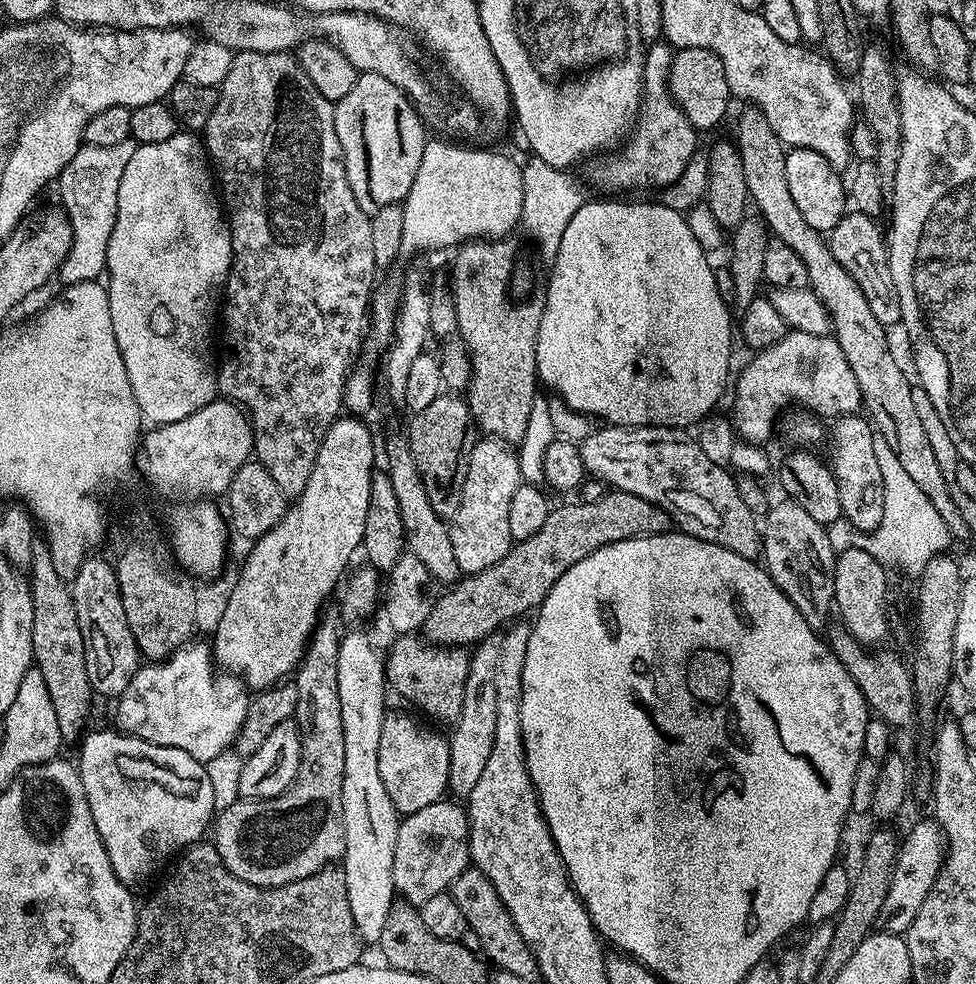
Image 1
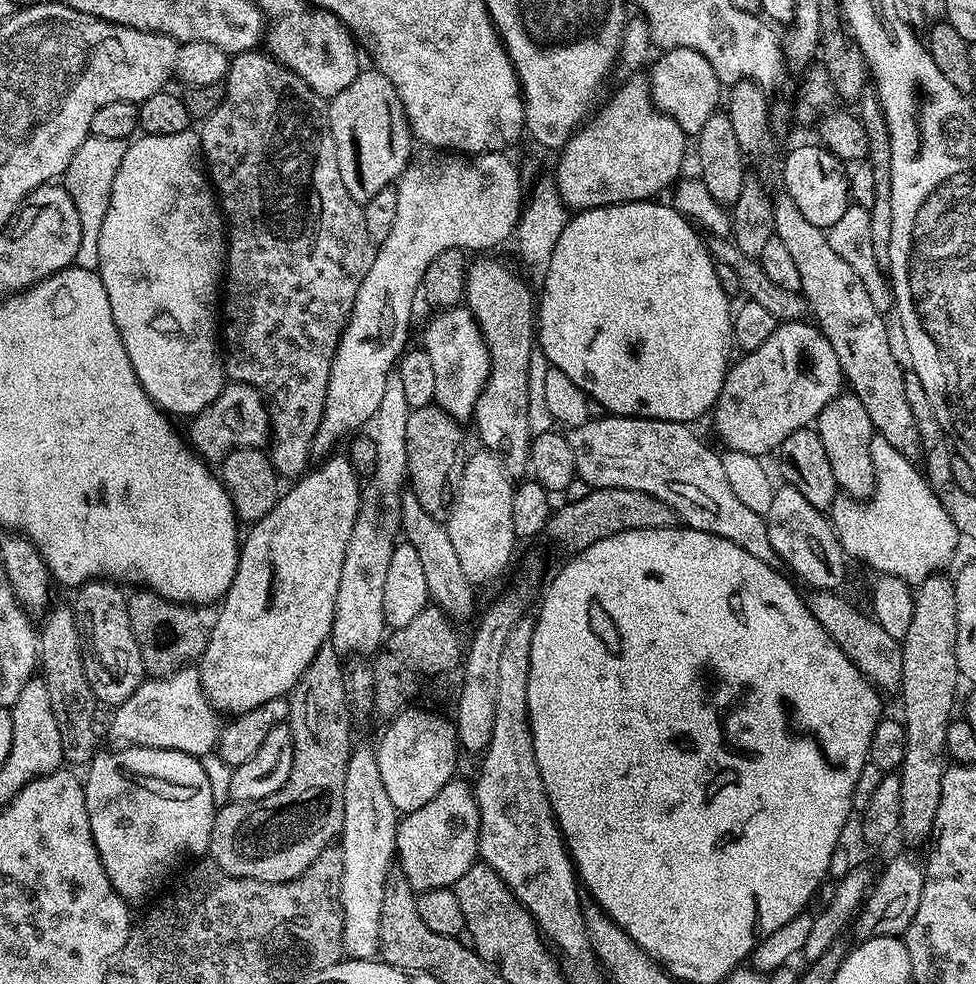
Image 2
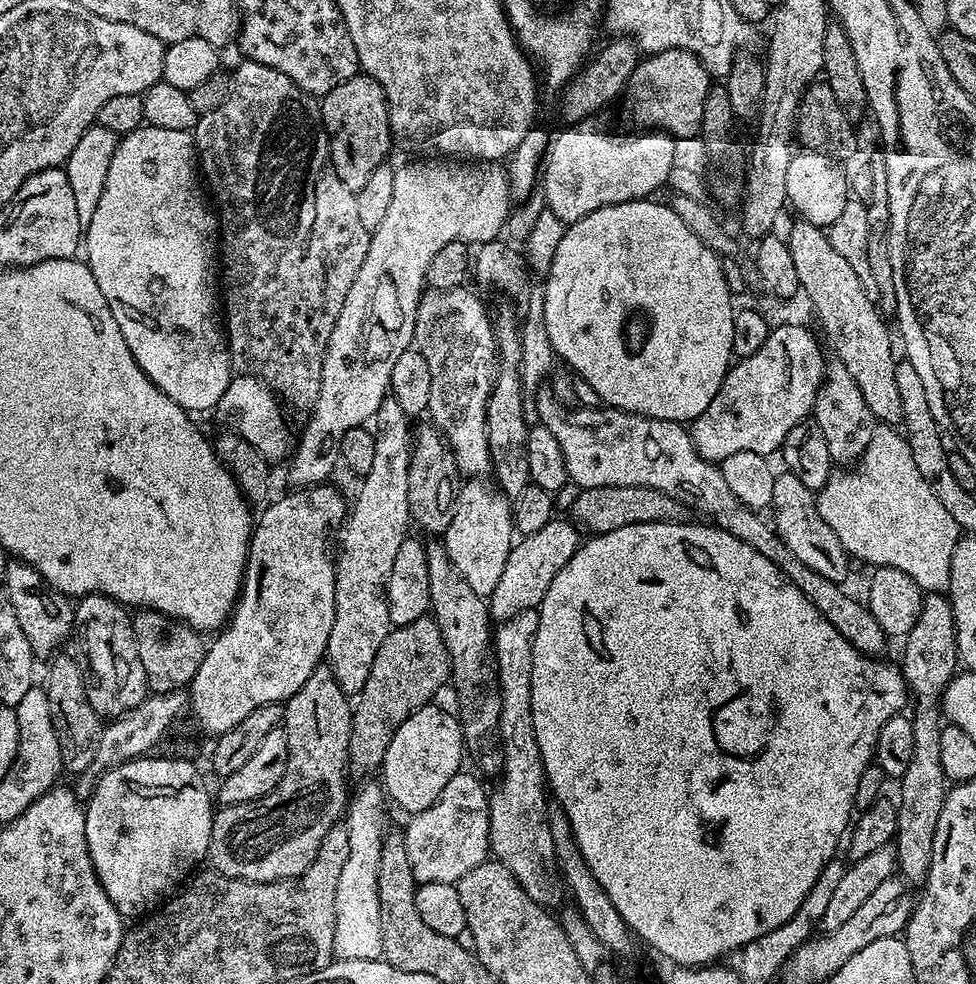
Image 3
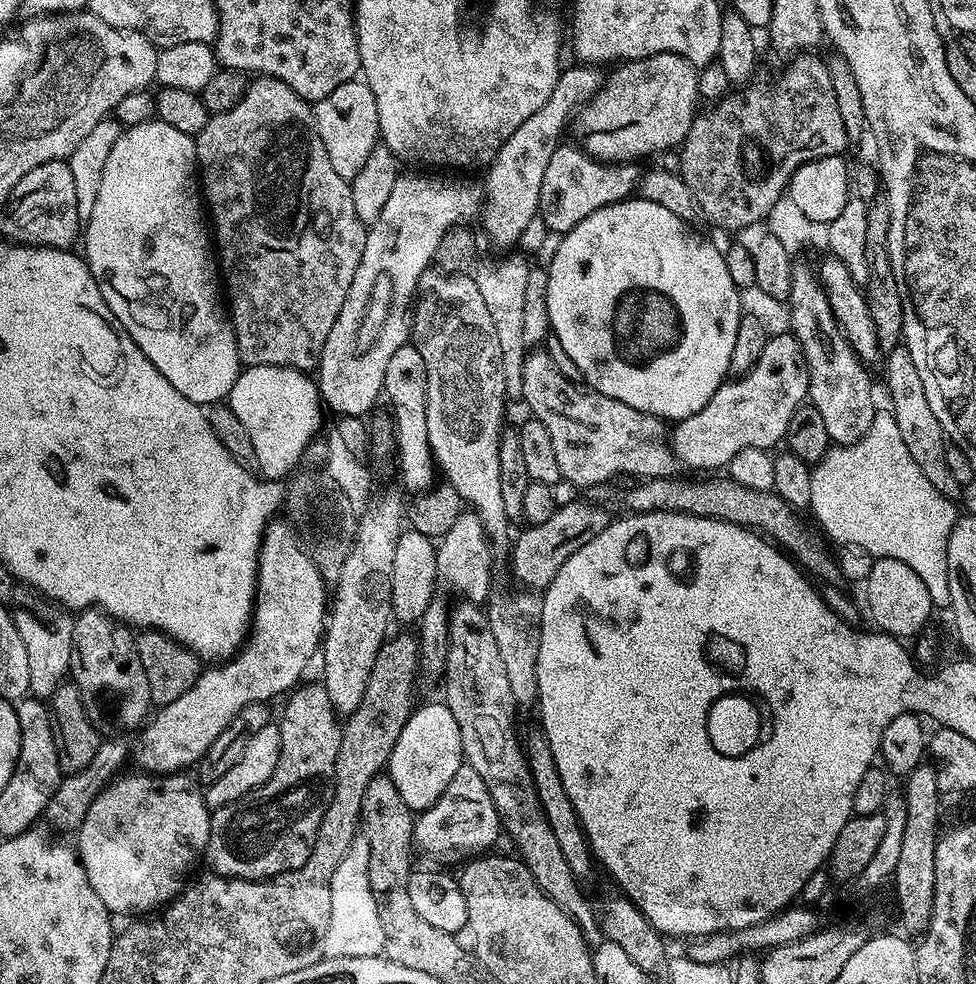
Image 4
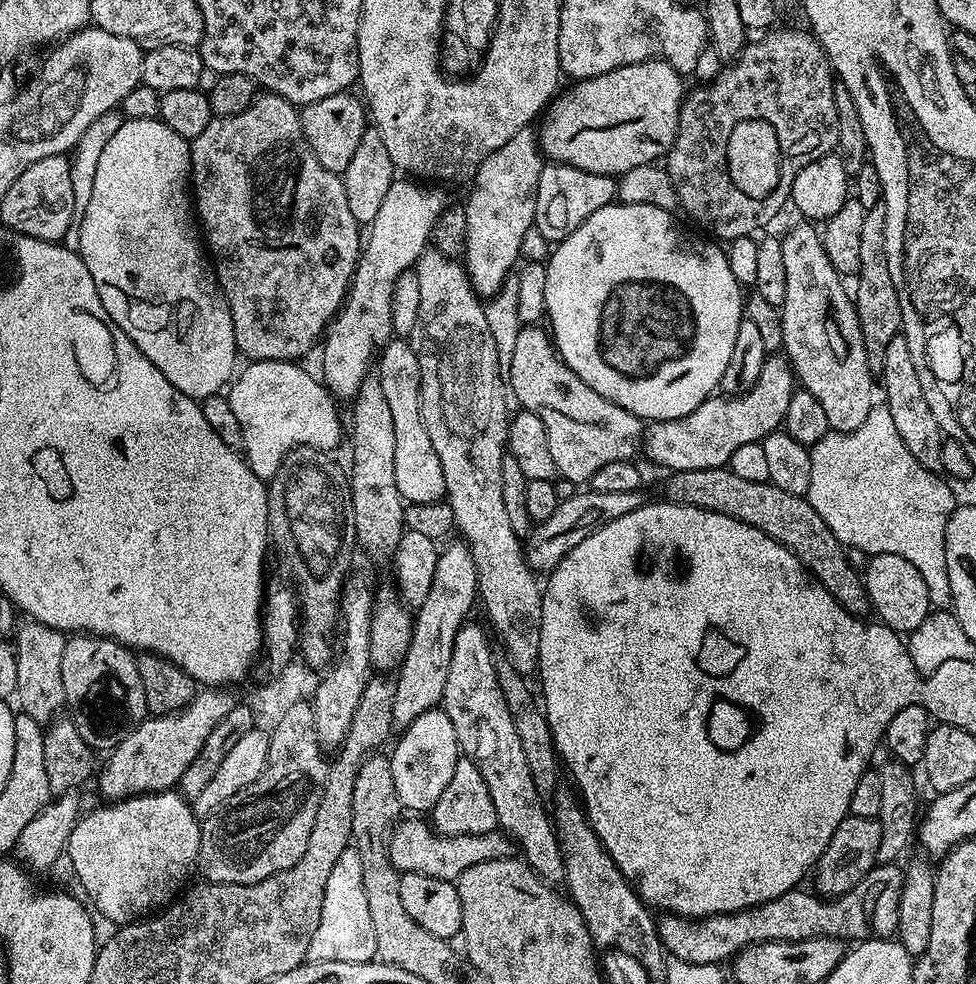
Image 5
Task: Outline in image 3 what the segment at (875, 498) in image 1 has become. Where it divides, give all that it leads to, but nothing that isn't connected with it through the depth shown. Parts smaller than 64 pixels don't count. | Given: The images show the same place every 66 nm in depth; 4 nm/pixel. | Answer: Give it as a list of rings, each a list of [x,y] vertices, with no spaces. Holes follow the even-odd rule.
[[[839,362],[827,365],[824,383],[816,395],[814,418],[818,426],[822,426],[826,446],[830,446],[830,458],[836,466],[855,465],[863,456],[866,446],[870,446],[870,438],[878,427],[876,416],[870,406],[866,406],[866,398],[862,398],[862,390],[858,390],[858,382],[850,378],[850,370]]]

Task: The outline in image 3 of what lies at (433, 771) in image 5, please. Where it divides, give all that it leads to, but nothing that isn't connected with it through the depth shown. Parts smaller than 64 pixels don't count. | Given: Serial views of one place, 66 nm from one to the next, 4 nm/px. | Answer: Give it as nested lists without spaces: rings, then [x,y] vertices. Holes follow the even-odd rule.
[[[436,702],[423,704],[390,738],[390,746],[386,746],[386,754],[382,765],[384,780],[382,787],[387,799],[392,800],[404,811],[404,814],[415,814],[426,810],[442,794],[446,782],[461,771],[460,764],[466,757],[464,729],[457,717],[452,716]]]

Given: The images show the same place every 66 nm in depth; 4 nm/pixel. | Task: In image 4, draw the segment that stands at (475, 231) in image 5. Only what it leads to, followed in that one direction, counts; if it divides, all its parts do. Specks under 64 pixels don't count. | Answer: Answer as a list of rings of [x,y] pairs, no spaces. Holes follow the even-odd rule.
[[[574,64],[572,68],[565,67],[550,98],[514,130],[487,165],[488,177],[482,180],[485,190],[482,209],[484,232],[492,236],[494,243],[506,248],[504,250],[511,249],[511,244],[527,230],[528,223],[537,219],[542,177],[546,174],[546,166],[550,166],[550,154],[554,154],[559,147],[563,139],[561,136],[575,115],[601,88],[604,81],[601,72],[597,65]]]

